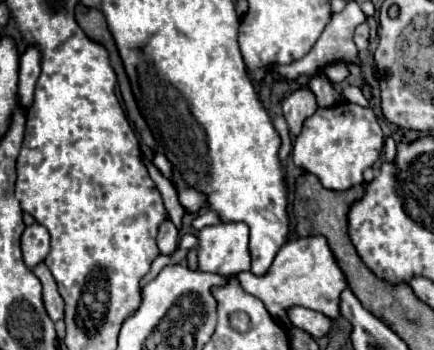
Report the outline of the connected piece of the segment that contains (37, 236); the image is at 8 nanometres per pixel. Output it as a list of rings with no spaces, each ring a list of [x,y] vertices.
[[[38,223],[26,227],[24,233],[22,233],[24,263],[32,269],[34,265],[44,261],[48,251],[50,251],[50,235],[48,235],[48,231]]]

